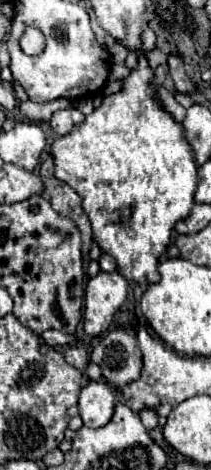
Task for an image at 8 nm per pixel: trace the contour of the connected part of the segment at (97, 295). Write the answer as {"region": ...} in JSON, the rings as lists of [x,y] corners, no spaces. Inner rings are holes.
{"region":[[[101,271],[97,277],[89,279],[85,289],[85,321],[83,329],[87,335],[101,335],[109,329],[113,313],[121,307],[127,297],[127,279],[113,271]]]}

